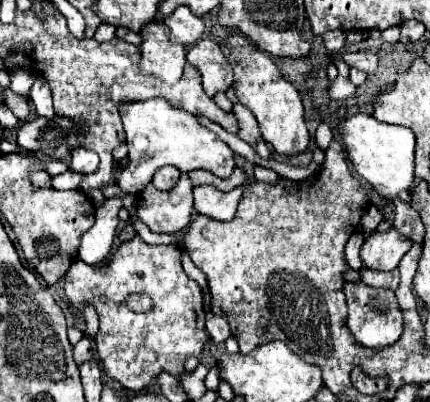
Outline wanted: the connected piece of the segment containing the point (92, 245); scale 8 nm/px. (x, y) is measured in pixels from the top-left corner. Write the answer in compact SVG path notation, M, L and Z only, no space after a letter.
M120 196L106 198L104 204L96 208L96 222L94 226L82 236L82 246L78 258L90 266L98 266L106 260L112 248L112 238L118 228L116 214L120 212L122 202Z

